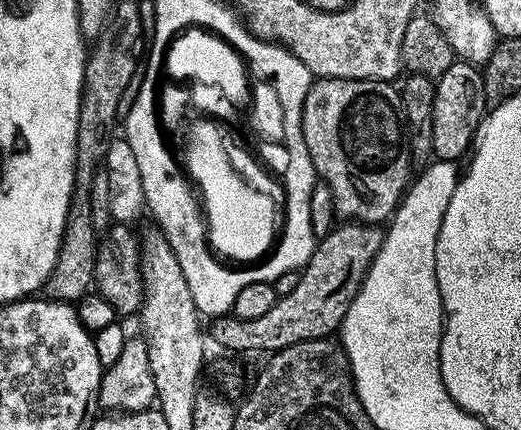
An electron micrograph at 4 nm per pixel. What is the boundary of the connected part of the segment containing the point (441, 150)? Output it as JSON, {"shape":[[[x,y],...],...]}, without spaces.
{"shape":[[[455,61],[449,69],[435,80],[435,100],[433,101],[433,137],[431,150],[436,160],[459,161],[472,150],[475,130],[479,128],[485,114],[483,94],[483,73],[476,64]]]}

